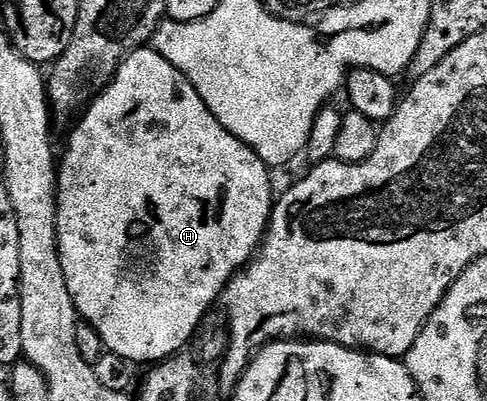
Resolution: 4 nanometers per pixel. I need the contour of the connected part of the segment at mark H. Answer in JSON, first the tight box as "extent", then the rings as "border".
{"extent":[56,48,274,364],"border":[[[141,48],[135,50],[133,54],[129,54],[120,64],[119,70],[116,71],[116,77],[108,83],[108,86],[88,103],[86,109],[83,111],[82,117],[79,119],[80,123],[72,130],[72,135],[68,138],[68,147],[65,148],[64,154],[62,150],[62,157],[58,162],[58,177],[56,179],[56,189],[58,191],[57,214],[59,216],[59,240],[60,240],[60,259],[64,268],[64,275],[68,280],[68,287],[72,293],[72,299],[76,305],[77,315],[81,319],[84,318],[93,326],[94,329],[100,333],[100,338],[105,342],[107,349],[118,356],[126,356],[126,360],[137,364],[155,364],[163,362],[165,358],[175,358],[181,353],[180,350],[188,341],[197,337],[198,331],[203,327],[205,318],[208,317],[212,306],[216,301],[221,301],[222,295],[228,289],[228,283],[236,277],[237,273],[244,269],[256,257],[265,235],[268,232],[268,223],[272,221],[272,207],[274,205],[274,194],[272,198],[272,174],[273,171],[264,163],[259,155],[255,154],[249,146],[242,140],[238,140],[224,127],[219,120],[210,112],[210,108],[206,108],[206,104],[202,100],[202,96],[194,88],[192,81],[183,74],[178,68],[161,56],[157,50],[151,48]]]}

